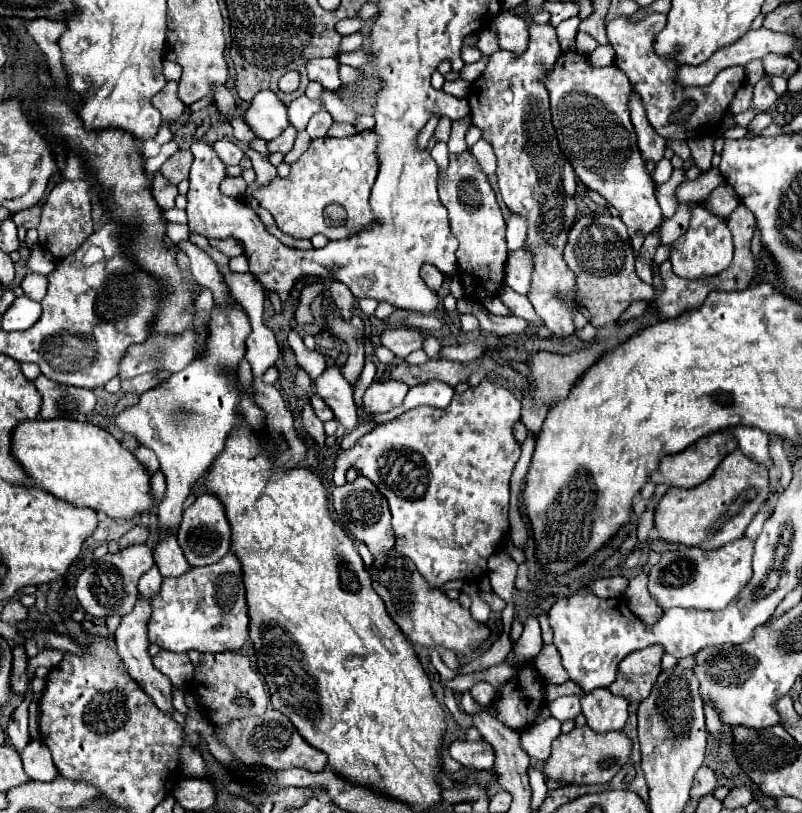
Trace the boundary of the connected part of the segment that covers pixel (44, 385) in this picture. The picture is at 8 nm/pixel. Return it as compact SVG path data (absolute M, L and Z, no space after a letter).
M39 375L33 383L43 397L43 405L39 413L43 419L61 417L61 419L85 421L87 413L95 407L95 395L89 389L59 385L43 375Z

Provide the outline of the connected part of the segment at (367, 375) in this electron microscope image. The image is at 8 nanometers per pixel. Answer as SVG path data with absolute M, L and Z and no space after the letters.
M366 359L359 381L357 382L358 386L355 387L354 389L354 400L357 407L361 407L362 397L366 389L374 381L375 374L376 374L376 367L374 363Z

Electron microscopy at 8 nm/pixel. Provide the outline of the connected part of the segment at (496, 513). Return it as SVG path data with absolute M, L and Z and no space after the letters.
M483 379L478 386L454 395L447 409L415 407L393 421L377 425L375 431L363 435L351 449L341 449L337 445L333 482L338 487L343 486L349 467L375 481L389 501L397 539L395 549L417 565L429 585L441 587L441 583L453 579L473 581L487 573L487 559L501 549L509 533L509 479L521 455L511 429L519 417L521 403L517 397L497 379Z

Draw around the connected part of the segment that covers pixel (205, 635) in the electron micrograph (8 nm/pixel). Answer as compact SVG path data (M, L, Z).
M227 553L221 561L205 567L191 567L183 577L165 577L161 591L151 597L151 617L147 623L149 641L159 645L161 651L171 653L187 653L187 651L239 651L247 641L247 603L245 603L245 587L241 577L241 567L235 555Z

